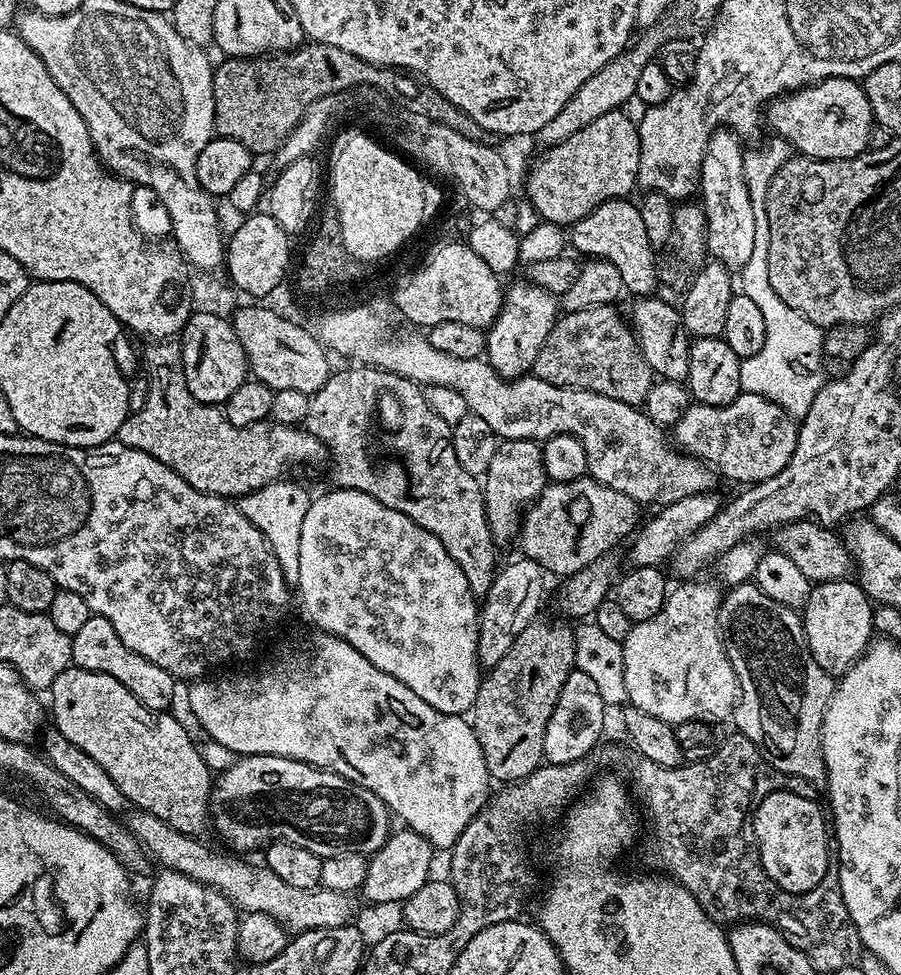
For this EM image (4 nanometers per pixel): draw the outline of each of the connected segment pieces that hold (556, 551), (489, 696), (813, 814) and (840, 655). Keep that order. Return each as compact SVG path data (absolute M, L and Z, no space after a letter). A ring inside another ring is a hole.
M588 476L570 482L549 483L540 499L529 504L520 522L518 545L523 559L533 560L545 573L563 578L578 574L594 558L602 558L613 551L615 544L629 539L641 527L642 506L630 494L618 494L610 486L600 484Z
M537 618L532 621L530 626L526 626L526 630L522 630L522 634L518 634L518 638L514 638L514 646L510 646L510 650L506 650L506 654L502 654L502 658L496 665L487 669L486 675L481 679L480 689L470 709L470 723L478 742L482 746L482 754L488 767L488 775L493 781L511 782L521 780L545 763L542 742L546 738L546 722L550 722L550 714L554 714L554 706L558 702L558 694L562 694L562 686L566 686L566 678L576 668L575 634L573 629L569 626L567 628L564 624L551 624L550 621L544 619Z
M777 790L772 792L766 798L762 798L762 802L757 806L756 811L752 813L751 825L752 825L752 834L754 837L754 843L758 854L760 855L760 865L762 870L775 882L779 888L786 890L787 892L809 892L814 890L820 884L825 883L830 876L830 868L828 872L828 852L830 856L830 824L826 819L825 809L822 807L820 809L820 804L816 800L811 800L808 796L799 796L796 792L784 792L785 790Z
M855 579L822 580L813 583L812 593L802 609L804 633L814 662L818 662L818 666L822 666L828 676L843 676L872 643L873 607L873 601L869 600Z

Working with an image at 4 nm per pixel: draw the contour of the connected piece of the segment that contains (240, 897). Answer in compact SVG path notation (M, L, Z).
M139 810L131 814L133 816L127 817L126 820L129 830L136 835L149 857L155 863L156 860L160 863L161 869L173 868L176 872L211 885L212 888L223 892L237 909L270 914L270 918L283 924L292 934L319 928L341 928L353 919L351 900L353 897L348 892L339 892L321 886L306 890L301 890L298 886L289 886L266 866L255 868L254 865L244 861L247 859L236 854L223 856L222 853L207 848L202 842L203 839L174 830L174 826L162 822L162 818L154 818L154 814Z

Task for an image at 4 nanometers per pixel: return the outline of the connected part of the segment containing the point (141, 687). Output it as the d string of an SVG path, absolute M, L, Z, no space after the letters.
M92 615L78 629L78 634L71 637L72 664L75 667L118 678L118 682L122 682L122 686L126 686L126 690L130 690L130 694L134 694L134 698L138 698L138 702L142 702L142 706L146 706L152 712L167 712L173 707L172 699L175 698L178 687L176 677L162 670L162 666L154 666L154 662L142 658L142 654L134 654L134 650L130 650L130 646L126 646L126 642L118 638L114 626L106 622L106 618Z

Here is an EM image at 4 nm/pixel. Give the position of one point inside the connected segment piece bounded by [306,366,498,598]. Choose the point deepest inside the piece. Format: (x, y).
(385, 440)

